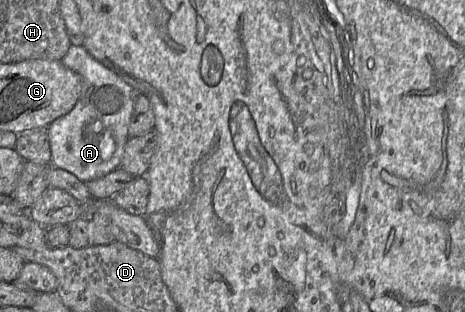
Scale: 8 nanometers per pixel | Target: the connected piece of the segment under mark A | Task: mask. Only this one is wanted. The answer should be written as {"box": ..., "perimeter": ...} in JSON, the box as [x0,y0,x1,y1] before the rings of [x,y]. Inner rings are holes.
{"box":[48,44,140,183],"perimeter":[[[71,44],[60,61],[80,75],[83,89],[72,110],[48,127],[51,165],[68,171],[86,183],[119,168],[129,138],[128,125],[134,103],[140,93],[113,70],[93,58],[83,45]]]}

